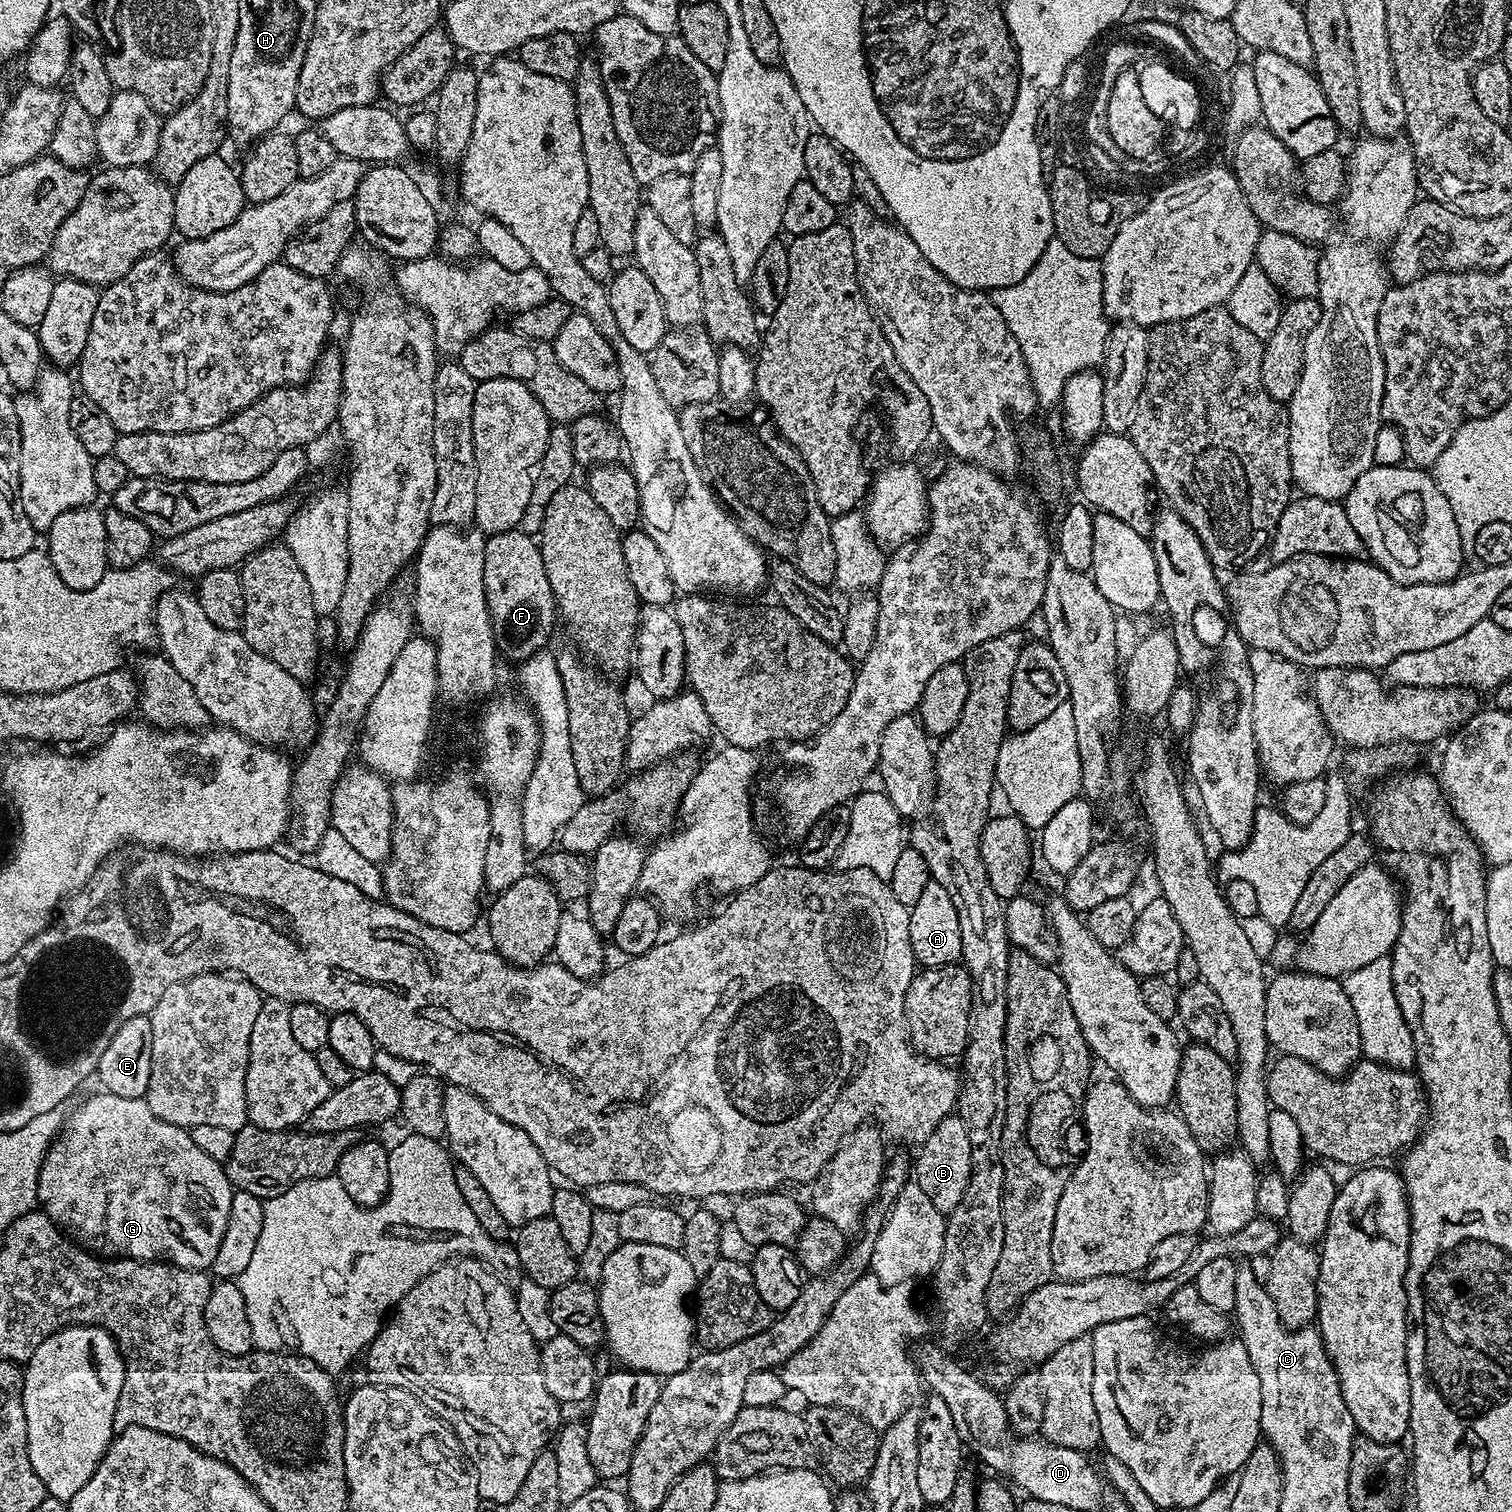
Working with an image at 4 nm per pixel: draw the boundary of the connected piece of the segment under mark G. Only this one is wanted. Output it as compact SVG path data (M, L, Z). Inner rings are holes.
M103 1090L97 1093L97 1096L90 1097L73 1116L71 1113L67 1117L63 1132L50 1146L38 1176L36 1198L39 1207L81 1248L86 1248L89 1252L99 1254L101 1257L117 1256L130 1260L154 1260L199 1272L211 1269L214 1258L218 1258L218 1246L222 1246L222 1234L226 1234L226 1222L230 1218L230 1188L227 1183L222 1182L221 1169L212 1166L208 1172L208 1167L210 1167L208 1156L194 1143L191 1131L158 1118L154 1110L150 1110L147 1099L118 1098L118 1094L110 1094Z

